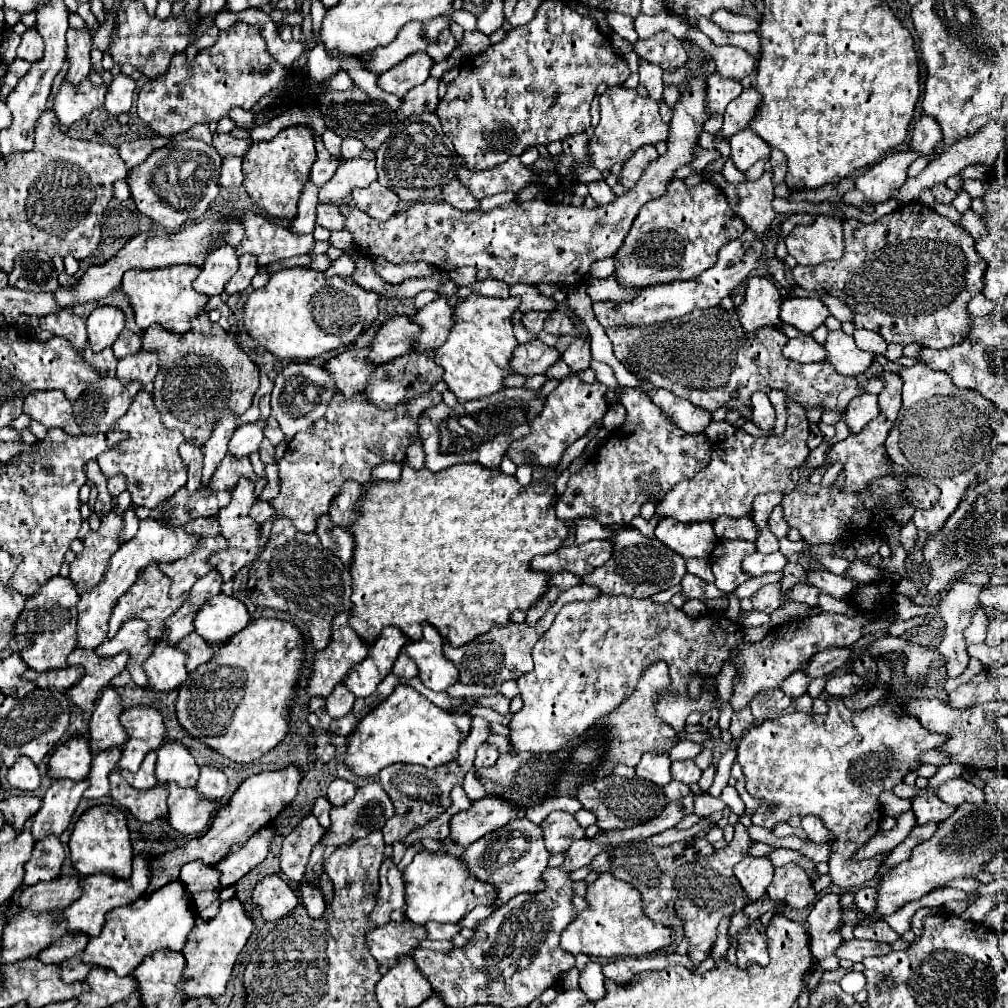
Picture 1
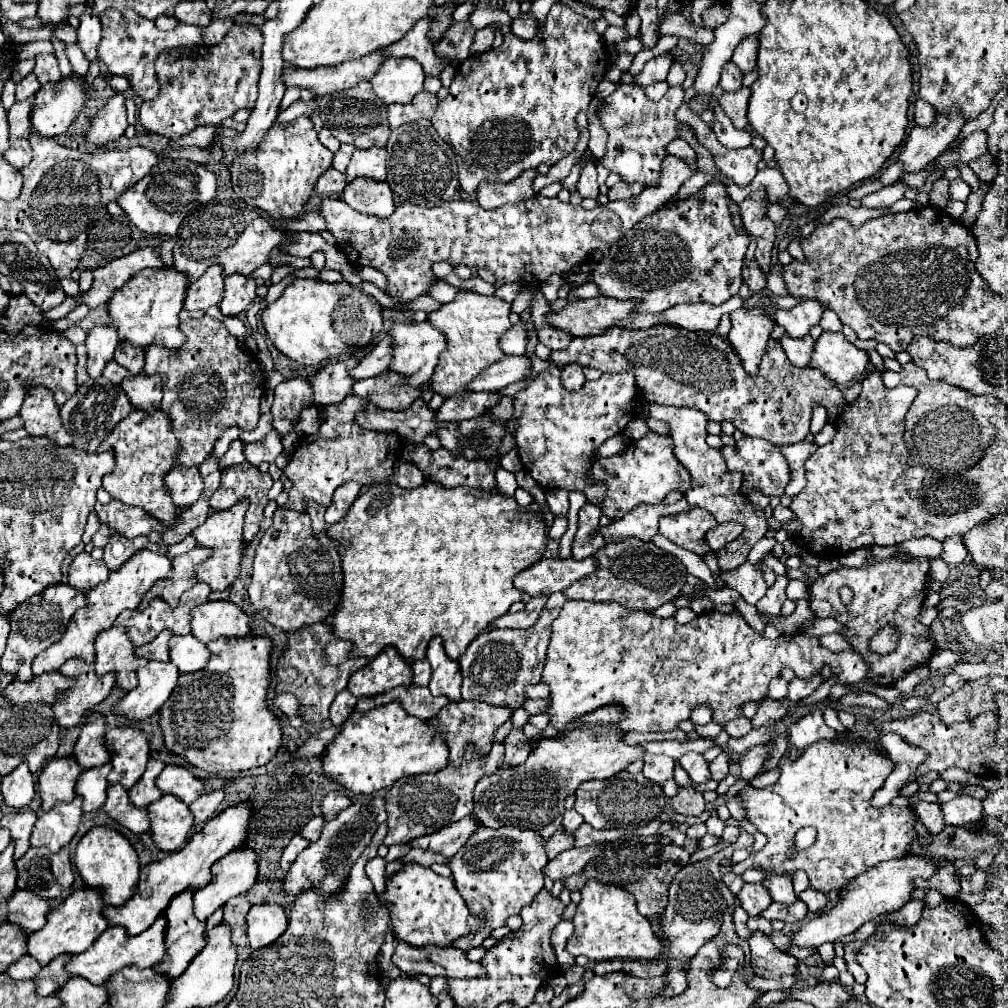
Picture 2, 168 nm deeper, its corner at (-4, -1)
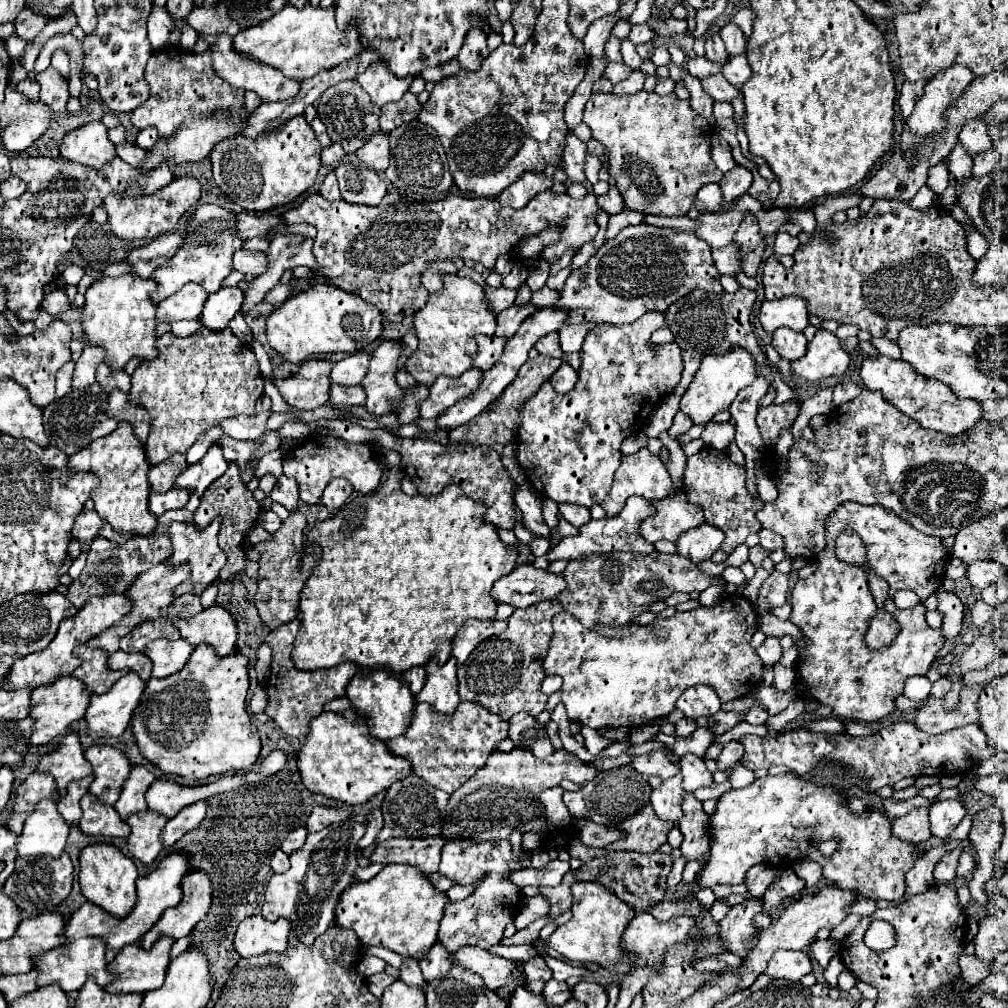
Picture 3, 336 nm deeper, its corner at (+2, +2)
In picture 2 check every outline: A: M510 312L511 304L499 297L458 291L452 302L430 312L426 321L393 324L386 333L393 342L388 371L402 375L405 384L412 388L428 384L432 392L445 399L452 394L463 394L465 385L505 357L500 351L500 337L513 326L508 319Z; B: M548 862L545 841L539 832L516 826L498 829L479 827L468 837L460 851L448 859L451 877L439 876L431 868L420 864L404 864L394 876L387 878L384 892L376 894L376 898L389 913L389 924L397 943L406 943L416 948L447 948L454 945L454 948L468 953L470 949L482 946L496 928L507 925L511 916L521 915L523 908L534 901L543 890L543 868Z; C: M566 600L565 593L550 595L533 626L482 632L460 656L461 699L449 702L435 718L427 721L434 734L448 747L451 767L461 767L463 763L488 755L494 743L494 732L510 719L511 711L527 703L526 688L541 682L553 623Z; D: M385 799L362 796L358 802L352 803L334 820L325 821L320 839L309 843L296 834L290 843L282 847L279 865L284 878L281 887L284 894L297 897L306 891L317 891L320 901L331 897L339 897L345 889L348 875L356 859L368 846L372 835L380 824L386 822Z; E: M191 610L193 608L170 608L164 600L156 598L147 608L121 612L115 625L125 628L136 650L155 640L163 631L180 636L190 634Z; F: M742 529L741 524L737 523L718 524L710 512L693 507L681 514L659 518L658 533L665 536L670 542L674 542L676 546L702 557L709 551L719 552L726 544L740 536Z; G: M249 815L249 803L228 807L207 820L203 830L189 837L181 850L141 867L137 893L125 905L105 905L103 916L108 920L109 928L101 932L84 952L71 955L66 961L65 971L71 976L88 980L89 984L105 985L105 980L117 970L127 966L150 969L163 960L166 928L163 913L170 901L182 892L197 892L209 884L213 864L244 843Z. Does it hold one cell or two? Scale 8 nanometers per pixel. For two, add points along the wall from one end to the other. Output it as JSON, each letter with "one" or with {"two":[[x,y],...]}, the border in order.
{"A":{"two":[[427,319],[446,341],[446,346],[438,354],[437,364],[428,383]]},"B":{"two":[[451,877],[465,906],[474,915],[481,916],[478,927],[460,936],[454,944]]},"C":{"two":[[460,699],[479,699],[496,706],[505,706],[510,711]]},"D":{"two":[[309,843],[295,859],[282,874]]},"E":"one","F":{"two":[[717,524],[703,536],[709,550]]},"G":{"two":[[162,915],[136,935],[129,935],[119,925],[109,927]]}}

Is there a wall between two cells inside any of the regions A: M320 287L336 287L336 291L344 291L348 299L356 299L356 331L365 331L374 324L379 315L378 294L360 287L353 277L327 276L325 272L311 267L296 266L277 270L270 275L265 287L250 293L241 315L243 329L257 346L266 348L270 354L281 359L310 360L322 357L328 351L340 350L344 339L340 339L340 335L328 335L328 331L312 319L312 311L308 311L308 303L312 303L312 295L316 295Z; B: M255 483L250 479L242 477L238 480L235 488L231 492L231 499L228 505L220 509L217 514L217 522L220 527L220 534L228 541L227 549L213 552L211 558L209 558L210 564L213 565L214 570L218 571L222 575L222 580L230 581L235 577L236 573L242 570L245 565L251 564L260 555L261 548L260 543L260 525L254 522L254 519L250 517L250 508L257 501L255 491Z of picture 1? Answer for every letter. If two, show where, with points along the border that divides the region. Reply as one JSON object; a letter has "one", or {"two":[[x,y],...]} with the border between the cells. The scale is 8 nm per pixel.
{"A":"one","B":"one"}

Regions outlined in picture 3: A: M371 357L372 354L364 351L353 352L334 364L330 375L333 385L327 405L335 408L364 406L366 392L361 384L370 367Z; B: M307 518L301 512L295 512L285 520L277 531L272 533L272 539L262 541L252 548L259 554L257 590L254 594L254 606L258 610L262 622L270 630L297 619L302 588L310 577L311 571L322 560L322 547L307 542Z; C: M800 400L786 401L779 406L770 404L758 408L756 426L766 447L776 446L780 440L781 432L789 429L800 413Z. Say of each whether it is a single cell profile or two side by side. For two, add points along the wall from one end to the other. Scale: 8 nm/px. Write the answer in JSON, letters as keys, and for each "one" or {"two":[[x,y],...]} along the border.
{"A":{"two":[[333,384],[347,385],[360,385]]},"B":"one","C":"one"}

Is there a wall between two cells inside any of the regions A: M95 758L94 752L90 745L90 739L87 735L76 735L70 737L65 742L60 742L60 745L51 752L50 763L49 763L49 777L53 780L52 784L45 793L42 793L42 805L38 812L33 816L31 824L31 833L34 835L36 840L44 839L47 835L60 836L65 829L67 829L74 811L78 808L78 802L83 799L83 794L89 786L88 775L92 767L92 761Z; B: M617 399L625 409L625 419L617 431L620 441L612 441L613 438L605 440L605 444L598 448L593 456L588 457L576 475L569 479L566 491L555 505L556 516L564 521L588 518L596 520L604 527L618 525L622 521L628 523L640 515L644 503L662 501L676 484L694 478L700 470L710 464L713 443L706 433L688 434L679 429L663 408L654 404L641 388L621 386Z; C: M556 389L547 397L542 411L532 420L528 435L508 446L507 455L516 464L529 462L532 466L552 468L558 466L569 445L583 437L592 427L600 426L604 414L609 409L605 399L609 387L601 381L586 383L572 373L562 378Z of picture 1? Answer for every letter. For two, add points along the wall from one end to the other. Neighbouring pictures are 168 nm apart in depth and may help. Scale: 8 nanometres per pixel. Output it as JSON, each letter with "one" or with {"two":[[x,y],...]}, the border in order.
{"A":{"two":[[86,778],[74,780],[61,777],[53,780]]},"B":"one","C":"one"}

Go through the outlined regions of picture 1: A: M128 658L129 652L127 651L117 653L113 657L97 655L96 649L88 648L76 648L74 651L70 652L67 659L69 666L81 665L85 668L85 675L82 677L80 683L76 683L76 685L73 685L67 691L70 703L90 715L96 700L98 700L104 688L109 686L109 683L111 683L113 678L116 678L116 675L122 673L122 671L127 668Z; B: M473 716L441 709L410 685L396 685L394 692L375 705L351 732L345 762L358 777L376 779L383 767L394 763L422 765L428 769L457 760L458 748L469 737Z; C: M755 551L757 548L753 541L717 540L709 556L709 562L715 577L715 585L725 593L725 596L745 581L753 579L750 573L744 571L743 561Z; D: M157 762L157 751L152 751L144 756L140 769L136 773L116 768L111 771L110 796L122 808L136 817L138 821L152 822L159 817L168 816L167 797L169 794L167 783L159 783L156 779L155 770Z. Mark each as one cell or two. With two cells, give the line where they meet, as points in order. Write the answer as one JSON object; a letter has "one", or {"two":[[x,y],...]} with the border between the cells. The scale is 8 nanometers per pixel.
{"A":"one","B":"one","C":"one","D":{"two":[[120,770],[119,773],[132,786],[138,789],[151,787],[158,782]]}}

